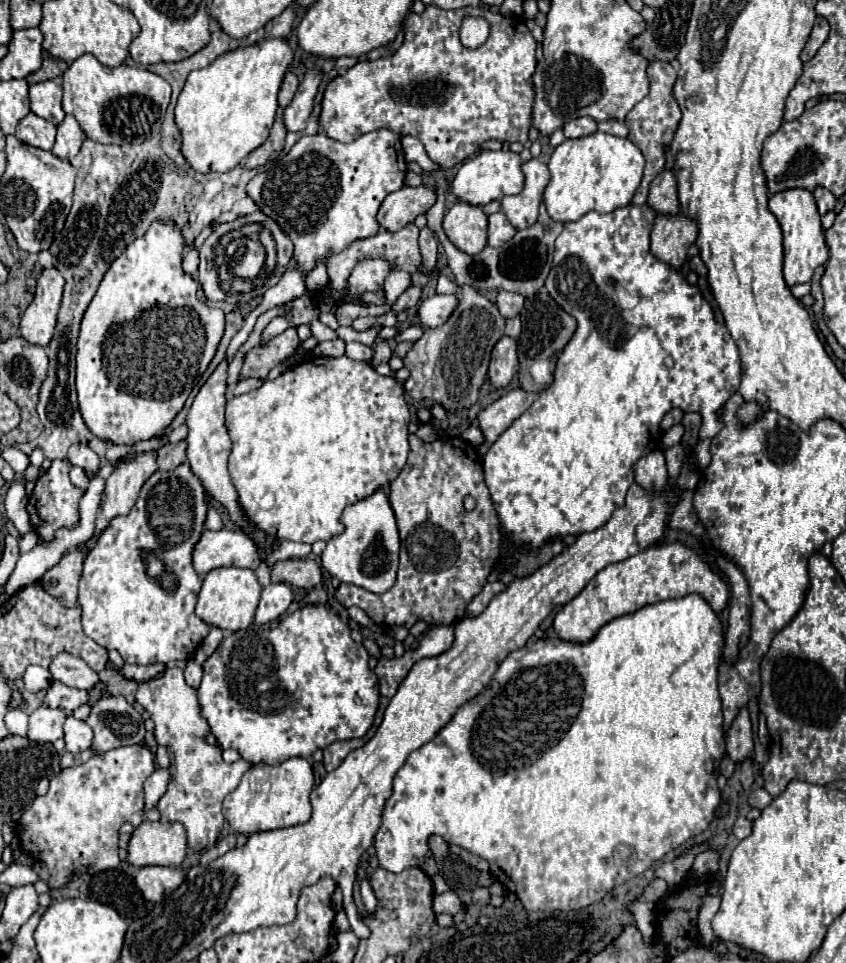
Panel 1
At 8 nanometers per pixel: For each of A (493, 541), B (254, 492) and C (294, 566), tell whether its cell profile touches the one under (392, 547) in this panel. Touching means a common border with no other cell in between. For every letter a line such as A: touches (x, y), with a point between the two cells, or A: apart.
A: touches (398, 553)
B: touches (348, 505)
C: touches (321, 566)

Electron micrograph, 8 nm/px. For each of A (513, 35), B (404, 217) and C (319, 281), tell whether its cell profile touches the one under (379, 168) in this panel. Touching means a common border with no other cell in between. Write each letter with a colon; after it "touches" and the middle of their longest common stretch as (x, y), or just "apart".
A: touches (360, 135)
B: touches (381, 204)
C: touches (314, 267)

